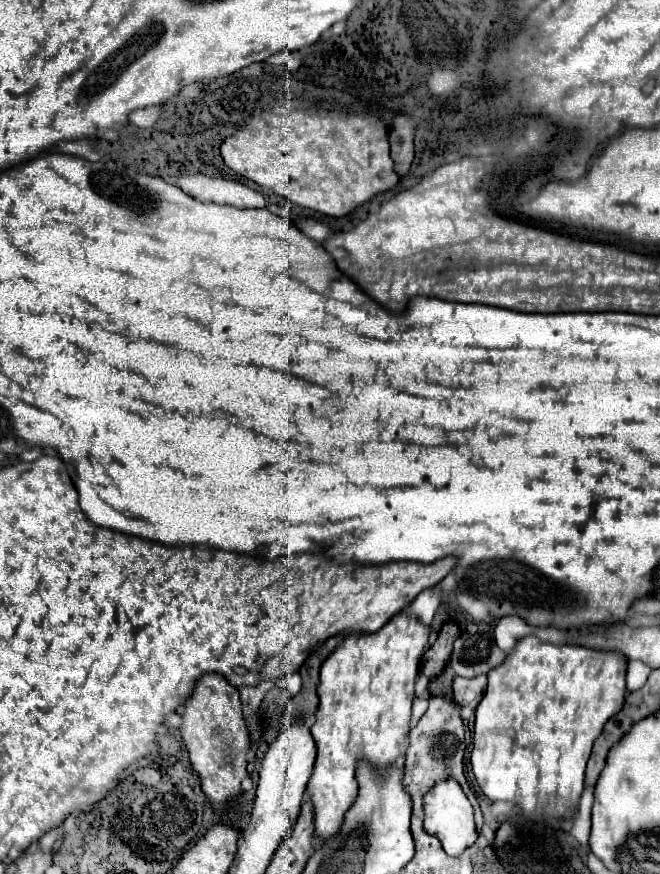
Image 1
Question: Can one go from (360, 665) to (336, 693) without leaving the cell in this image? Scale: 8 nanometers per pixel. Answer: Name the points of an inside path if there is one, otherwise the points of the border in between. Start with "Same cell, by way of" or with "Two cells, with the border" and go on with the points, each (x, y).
Same cell, by way of (358, 678), (340, 686)

